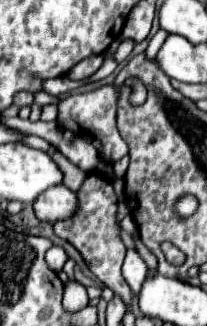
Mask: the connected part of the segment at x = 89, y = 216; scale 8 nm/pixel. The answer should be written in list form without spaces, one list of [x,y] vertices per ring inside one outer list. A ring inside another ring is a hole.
[[[90,172],[88,178],[84,180],[84,184],[80,186],[80,190],[76,192],[76,196],[78,196],[76,214],[72,218],[54,222],[52,224],[54,234],[58,234],[58,238],[70,242],[82,254],[90,272],[98,280],[102,280],[102,284],[108,286],[116,296],[124,298],[124,302],[130,306],[132,292],[120,274],[126,248],[120,240],[120,226],[116,226],[116,192],[112,188],[112,182],[108,176],[100,176],[100,172]]]

